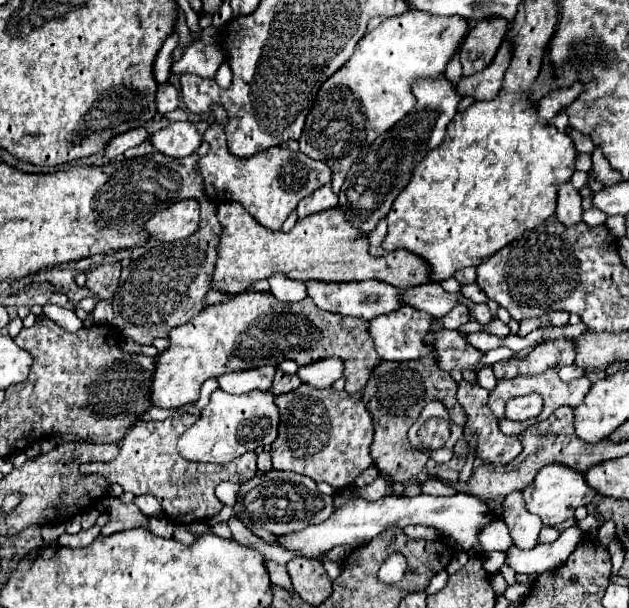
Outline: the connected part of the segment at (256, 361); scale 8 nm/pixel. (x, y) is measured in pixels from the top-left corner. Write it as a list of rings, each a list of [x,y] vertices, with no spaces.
[[[244,291],[202,309],[192,321],[174,327],[168,333],[168,341],[168,349],[156,357],[150,387],[150,403],[162,409],[196,403],[200,387],[208,377],[276,365],[282,359],[292,359],[302,367],[322,357],[338,355],[344,361],[348,393],[358,393],[368,383],[374,367],[380,365],[380,357],[374,353],[374,341],[366,333],[366,321],[326,313],[310,297],[300,303],[282,303],[272,293]]]

